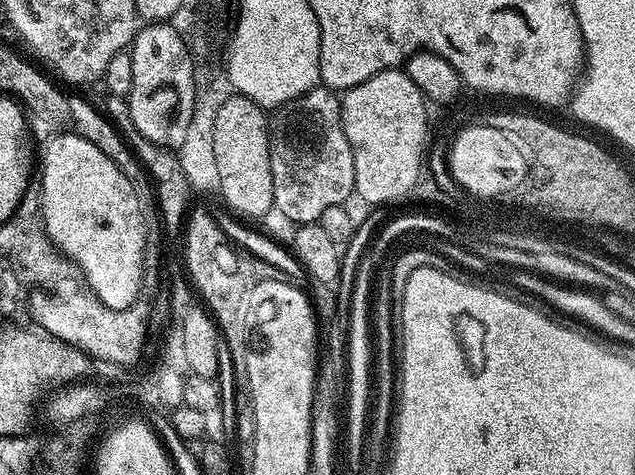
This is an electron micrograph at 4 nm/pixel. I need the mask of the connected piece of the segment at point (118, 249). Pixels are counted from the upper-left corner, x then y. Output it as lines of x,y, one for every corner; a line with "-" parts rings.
70,134
58,135
46,141
44,150
41,152
41,168
43,164
43,184
41,183
41,222
47,228
49,238
60,252
67,257
68,260
74,261
79,265
80,271
87,279
87,284
91,291
97,294
97,298
105,306
109,306
113,310
125,310
129,306
133,306
136,300
140,299
141,293
144,291
143,274
145,265
143,262
143,251
145,250
145,226
141,218
141,210
137,206
137,194
133,185
129,182
129,178
125,178
125,174
118,166
111,161
105,154
101,154
101,150
97,150
97,146
93,146
93,142
85,142
85,138
73,136

